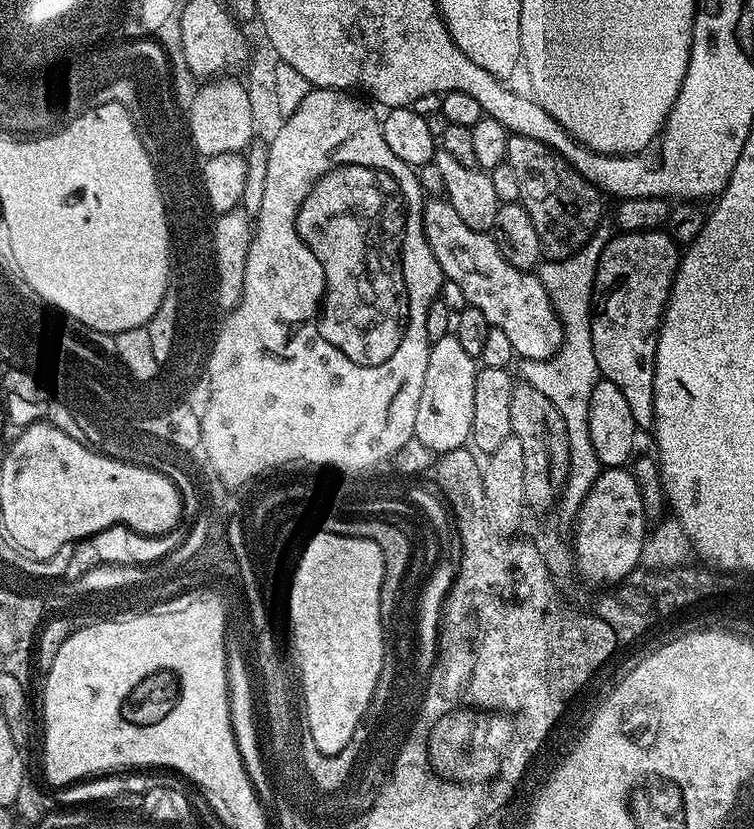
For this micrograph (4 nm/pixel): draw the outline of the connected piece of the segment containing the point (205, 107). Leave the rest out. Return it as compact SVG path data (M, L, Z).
M212 78L196 92L186 112L186 132L193 149L203 153L243 153L253 143L254 125L251 118L248 89L243 83L228 78Z

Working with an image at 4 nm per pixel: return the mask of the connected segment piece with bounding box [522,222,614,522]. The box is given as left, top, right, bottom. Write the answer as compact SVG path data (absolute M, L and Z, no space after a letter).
M601 222L596 232L579 248L574 255L565 260L550 260L541 263L538 275L554 310L560 319L564 331L564 340L560 350L548 360L524 360L523 379L534 386L558 406L558 414L562 414L562 422L566 422L566 434L570 438L570 466L568 477L564 483L564 491L558 497L558 509L565 516L565 521L576 519L582 502L600 477L602 465L598 454L594 454L594 442L590 442L590 426L588 411L590 410L590 394L594 390L598 373L594 362L594 342L592 341L592 287L594 274L600 261L602 250L612 239L614 232L607 223Z

